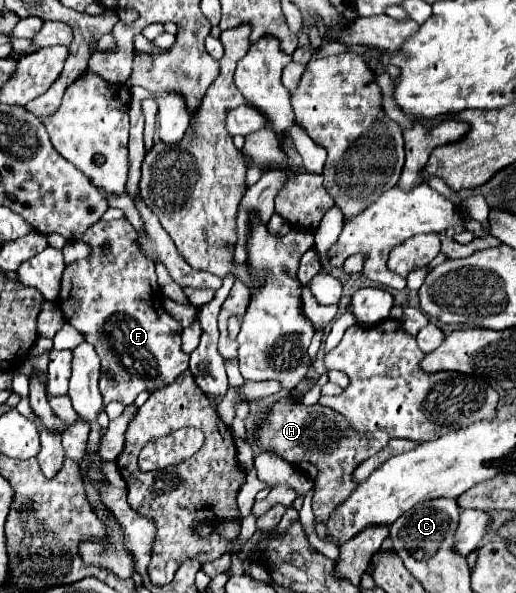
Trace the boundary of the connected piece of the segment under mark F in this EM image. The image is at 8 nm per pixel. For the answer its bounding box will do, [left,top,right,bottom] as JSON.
[57,218,189,404]

